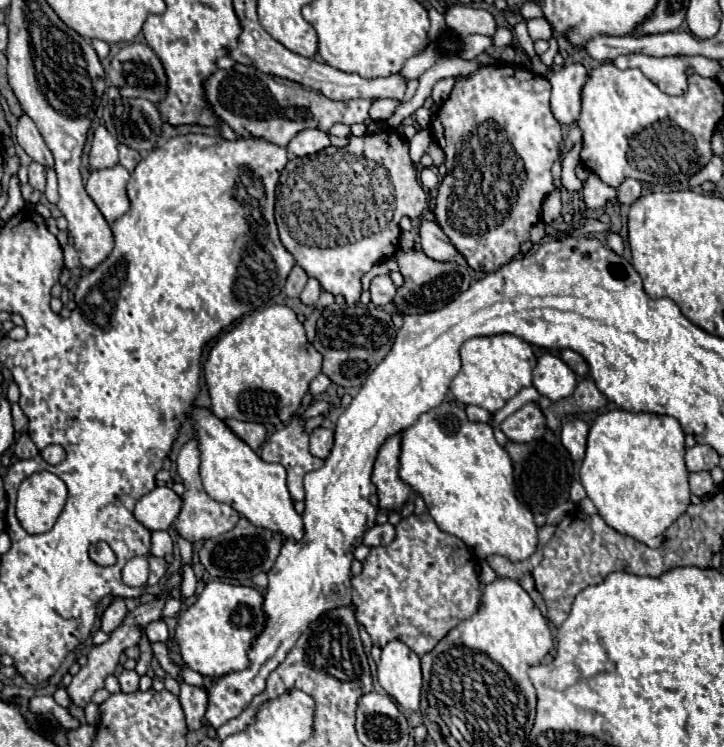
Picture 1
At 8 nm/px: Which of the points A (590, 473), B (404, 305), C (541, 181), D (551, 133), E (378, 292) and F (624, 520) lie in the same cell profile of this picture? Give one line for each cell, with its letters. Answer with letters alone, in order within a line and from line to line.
A F
B
C D
E

